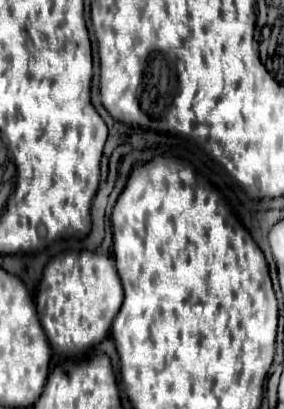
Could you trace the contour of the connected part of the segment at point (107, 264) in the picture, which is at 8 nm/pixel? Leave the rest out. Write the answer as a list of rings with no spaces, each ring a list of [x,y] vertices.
[[[83,250],[77,258],[51,260],[37,292],[37,314],[53,352],[77,356],[109,336],[109,326],[121,308],[123,290],[113,260],[105,254]]]

